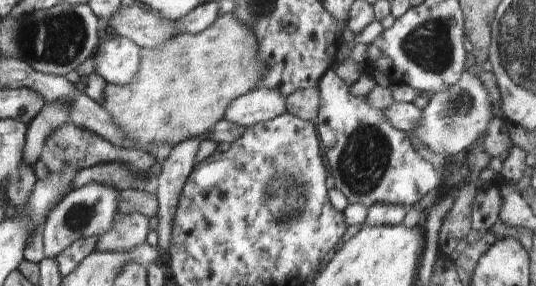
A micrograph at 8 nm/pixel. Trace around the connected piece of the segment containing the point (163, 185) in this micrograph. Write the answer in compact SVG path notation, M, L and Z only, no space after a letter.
M189 137L174 145L166 158L160 162L160 172L157 175L158 188L158 245L161 249L168 249L172 236L173 214L178 199L181 198L182 187L189 174L197 166L195 158L200 148L202 138Z

